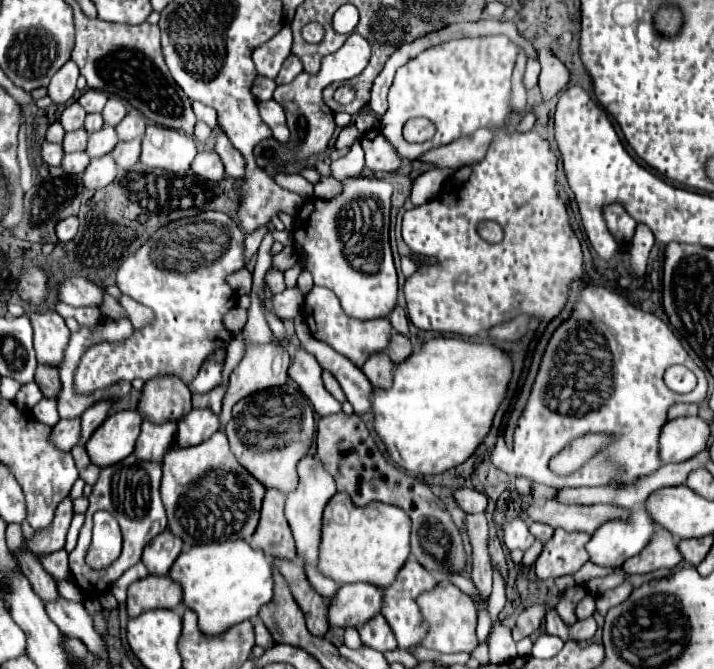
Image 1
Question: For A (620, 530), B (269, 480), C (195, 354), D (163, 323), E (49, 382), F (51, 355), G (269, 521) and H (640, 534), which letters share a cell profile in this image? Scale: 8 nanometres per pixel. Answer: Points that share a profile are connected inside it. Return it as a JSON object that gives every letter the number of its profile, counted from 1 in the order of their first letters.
{"A":1,"B":2,"C":3,"D":3,"E":4,"F":5,"G":6,"H":1}

